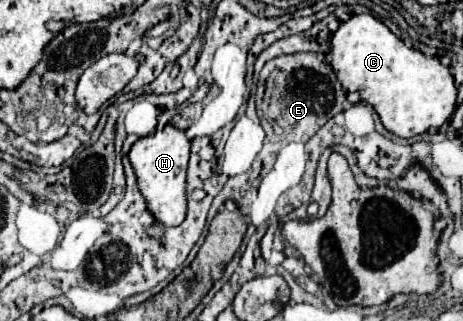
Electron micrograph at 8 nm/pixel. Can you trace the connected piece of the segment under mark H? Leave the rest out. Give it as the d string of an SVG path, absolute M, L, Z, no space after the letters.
M172 124L156 130L150 136L138 138L128 152L130 164L134 168L138 190L142 192L148 210L164 226L178 226L186 218L186 168L190 156L190 140L186 134Z

